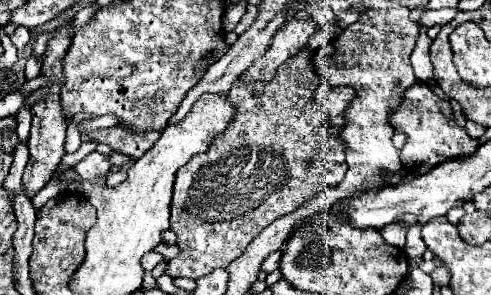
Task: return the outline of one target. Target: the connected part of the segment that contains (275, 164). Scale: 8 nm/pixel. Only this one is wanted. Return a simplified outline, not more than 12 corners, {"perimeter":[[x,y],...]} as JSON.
{"perimeter":[[310,50],[238,80],[176,172],[168,276],[228,268],[344,178]]}

